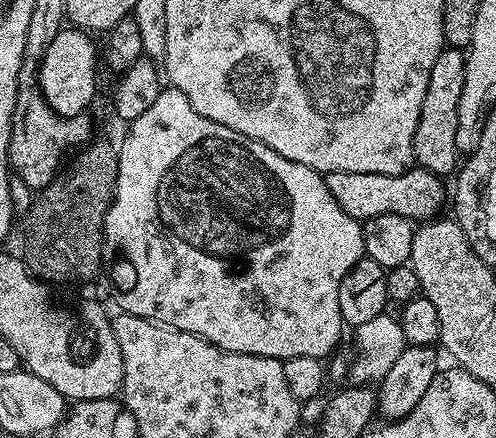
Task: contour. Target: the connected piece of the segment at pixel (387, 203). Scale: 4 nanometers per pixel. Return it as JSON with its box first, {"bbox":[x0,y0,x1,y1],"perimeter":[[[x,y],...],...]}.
{"bbox":[325,167,449,222],"perimeter":[[[412,167],[410,172],[399,176],[393,174],[353,174],[352,172],[329,172],[325,179],[329,194],[354,220],[364,221],[377,218],[377,214],[401,214],[413,222],[434,220],[443,208],[443,199],[449,192],[443,189],[444,181],[424,168]]]}

